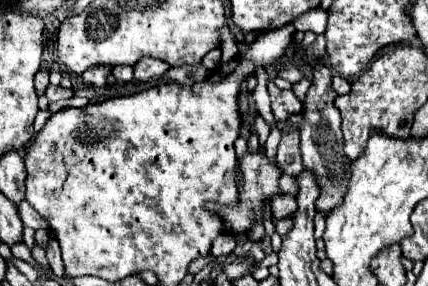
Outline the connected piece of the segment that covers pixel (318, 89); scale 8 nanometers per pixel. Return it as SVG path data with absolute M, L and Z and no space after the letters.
M320 60L318 66L312 66L312 86L304 98L304 122L300 126L300 150L302 150L302 158L304 158L304 168L308 168L310 172L316 172L316 182L320 188L320 196L316 200L316 210L330 214L330 210L340 204L344 192L348 190L348 172L350 172L350 164L348 158L344 156L344 140L342 140L342 132L340 132L340 112L334 106L336 100L336 92L330 86L332 80L332 72L330 68L324 64L324 60Z

